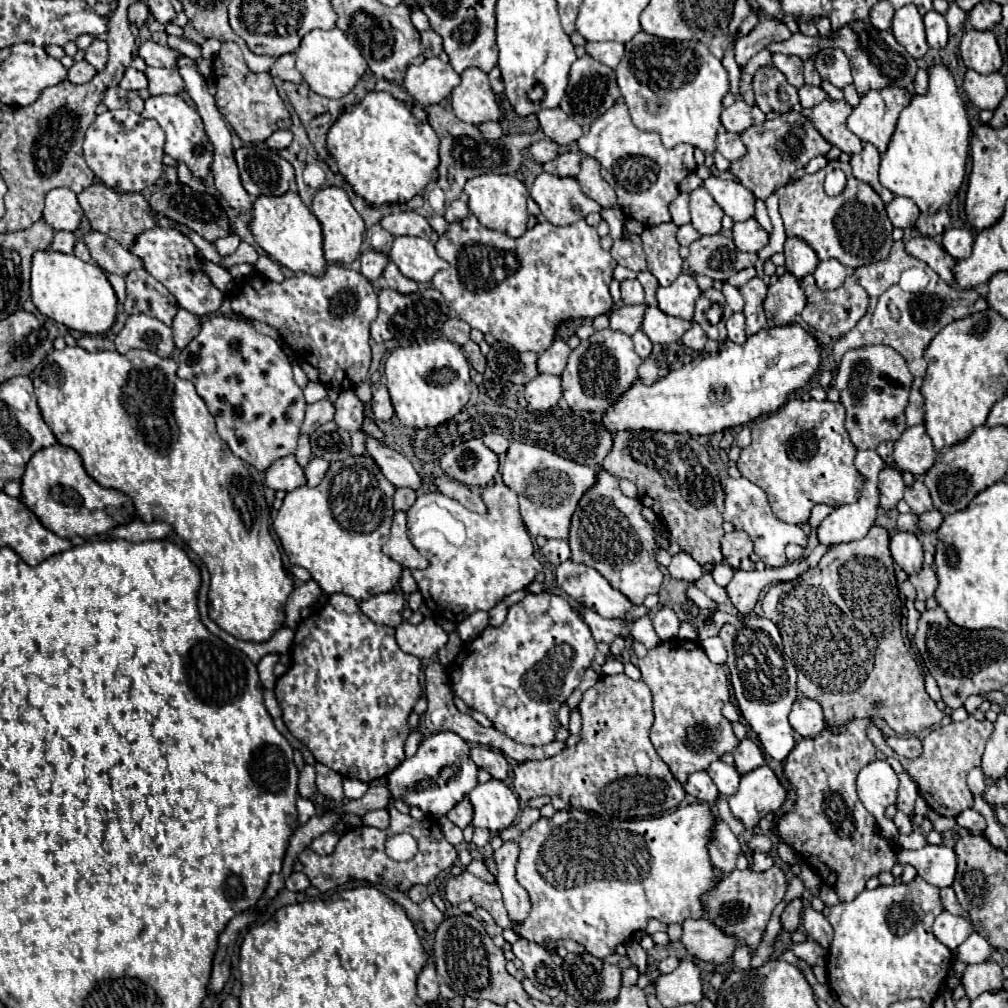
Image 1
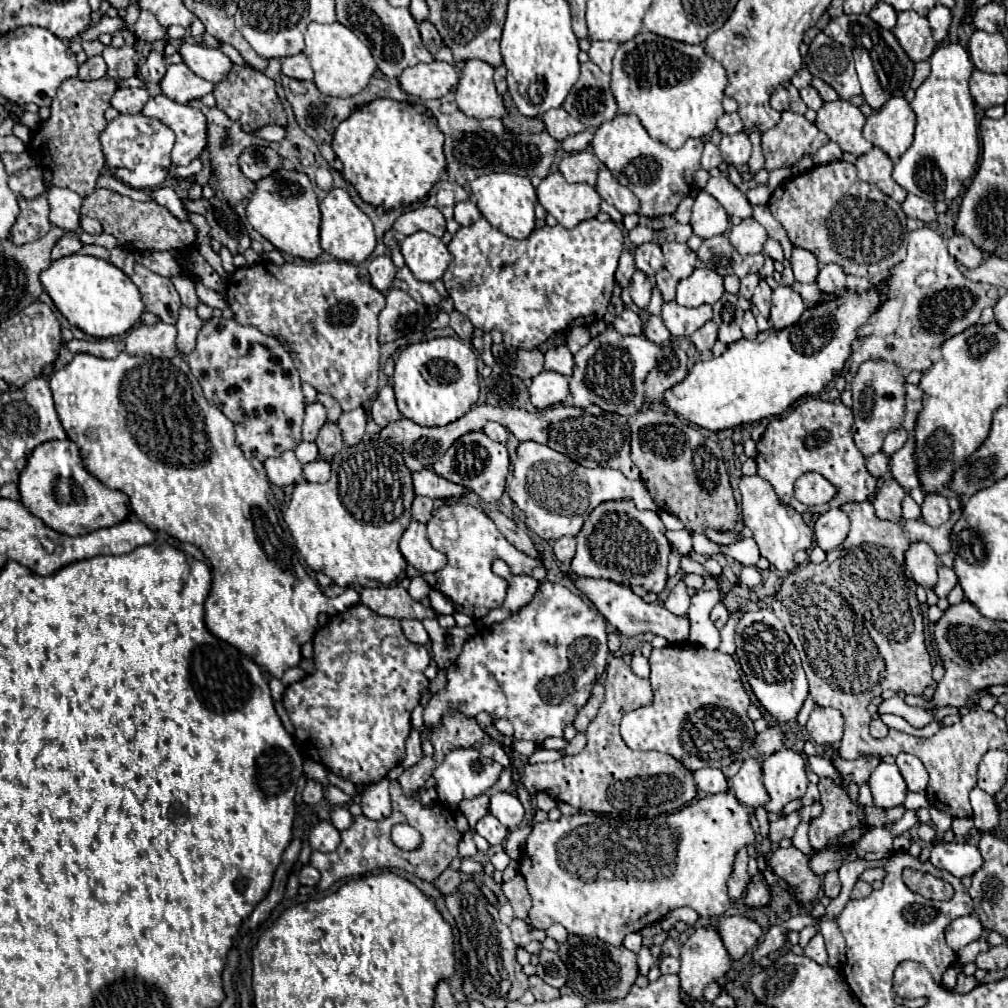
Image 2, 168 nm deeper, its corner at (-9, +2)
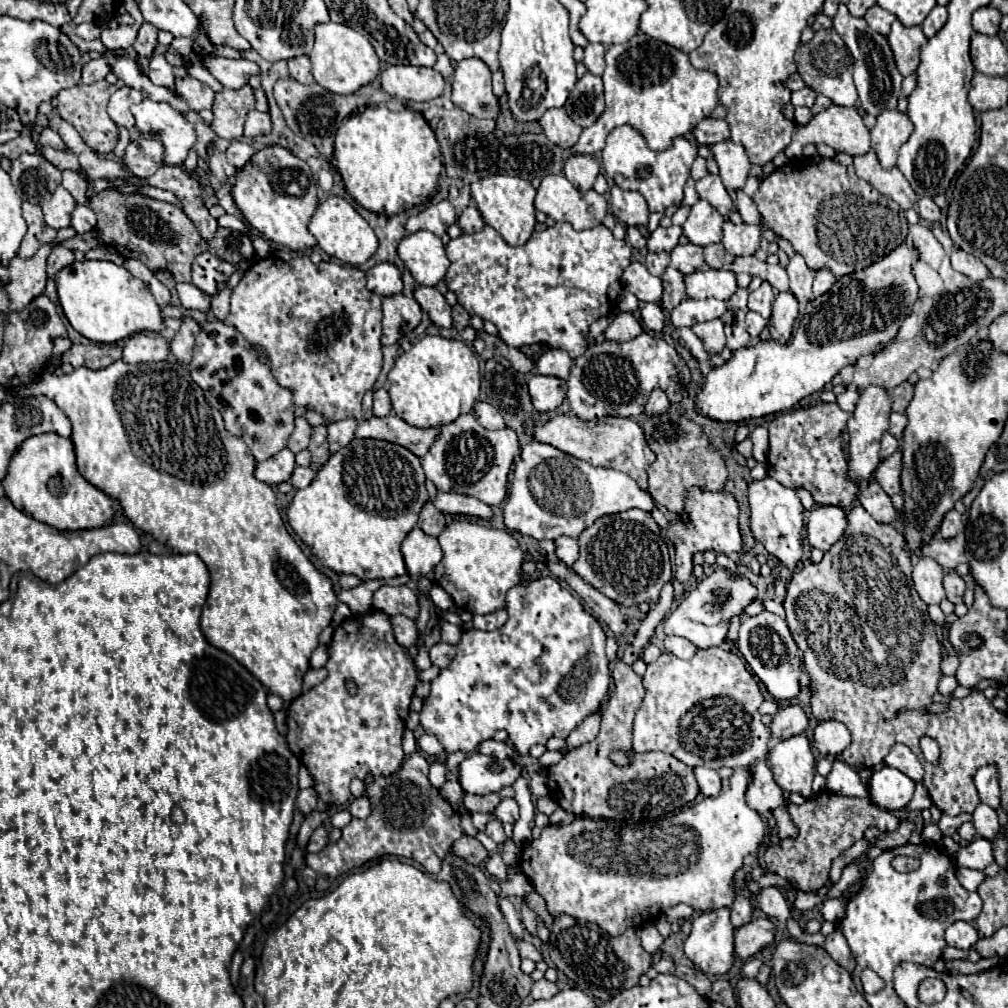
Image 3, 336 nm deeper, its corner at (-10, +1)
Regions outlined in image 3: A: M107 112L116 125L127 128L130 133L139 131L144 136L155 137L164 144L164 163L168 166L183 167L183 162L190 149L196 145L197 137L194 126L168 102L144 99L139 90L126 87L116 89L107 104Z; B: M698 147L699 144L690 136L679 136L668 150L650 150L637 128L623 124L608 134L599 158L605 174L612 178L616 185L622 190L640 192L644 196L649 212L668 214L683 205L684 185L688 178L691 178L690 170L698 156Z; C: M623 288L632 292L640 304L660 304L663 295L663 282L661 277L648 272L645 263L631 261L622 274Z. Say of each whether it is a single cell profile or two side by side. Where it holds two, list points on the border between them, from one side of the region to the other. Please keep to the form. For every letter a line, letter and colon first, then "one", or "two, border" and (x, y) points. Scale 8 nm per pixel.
A: two, border (145, 99), (136, 102), (130, 108), (136, 129)
B: one
C: one

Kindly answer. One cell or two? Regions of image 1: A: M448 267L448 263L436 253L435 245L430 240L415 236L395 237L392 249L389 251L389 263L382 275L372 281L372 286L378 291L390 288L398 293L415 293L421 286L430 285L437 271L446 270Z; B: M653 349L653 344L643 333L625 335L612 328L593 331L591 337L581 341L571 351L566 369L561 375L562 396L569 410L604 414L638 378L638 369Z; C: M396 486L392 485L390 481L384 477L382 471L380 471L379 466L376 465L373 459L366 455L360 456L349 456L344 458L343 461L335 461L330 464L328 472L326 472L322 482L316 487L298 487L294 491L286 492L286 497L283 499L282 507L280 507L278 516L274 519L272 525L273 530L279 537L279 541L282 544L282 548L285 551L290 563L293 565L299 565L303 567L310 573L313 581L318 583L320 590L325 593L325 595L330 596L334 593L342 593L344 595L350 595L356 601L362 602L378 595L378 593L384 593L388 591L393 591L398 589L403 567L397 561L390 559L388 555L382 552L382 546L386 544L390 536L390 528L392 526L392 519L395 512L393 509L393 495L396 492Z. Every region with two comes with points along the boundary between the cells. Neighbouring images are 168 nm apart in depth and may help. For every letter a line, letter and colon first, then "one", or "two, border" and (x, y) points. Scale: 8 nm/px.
A: two, border (389, 260), (405, 276), (412, 278), (421, 285)
B: two, border (631, 336), (633, 350), (642, 360)
C: one

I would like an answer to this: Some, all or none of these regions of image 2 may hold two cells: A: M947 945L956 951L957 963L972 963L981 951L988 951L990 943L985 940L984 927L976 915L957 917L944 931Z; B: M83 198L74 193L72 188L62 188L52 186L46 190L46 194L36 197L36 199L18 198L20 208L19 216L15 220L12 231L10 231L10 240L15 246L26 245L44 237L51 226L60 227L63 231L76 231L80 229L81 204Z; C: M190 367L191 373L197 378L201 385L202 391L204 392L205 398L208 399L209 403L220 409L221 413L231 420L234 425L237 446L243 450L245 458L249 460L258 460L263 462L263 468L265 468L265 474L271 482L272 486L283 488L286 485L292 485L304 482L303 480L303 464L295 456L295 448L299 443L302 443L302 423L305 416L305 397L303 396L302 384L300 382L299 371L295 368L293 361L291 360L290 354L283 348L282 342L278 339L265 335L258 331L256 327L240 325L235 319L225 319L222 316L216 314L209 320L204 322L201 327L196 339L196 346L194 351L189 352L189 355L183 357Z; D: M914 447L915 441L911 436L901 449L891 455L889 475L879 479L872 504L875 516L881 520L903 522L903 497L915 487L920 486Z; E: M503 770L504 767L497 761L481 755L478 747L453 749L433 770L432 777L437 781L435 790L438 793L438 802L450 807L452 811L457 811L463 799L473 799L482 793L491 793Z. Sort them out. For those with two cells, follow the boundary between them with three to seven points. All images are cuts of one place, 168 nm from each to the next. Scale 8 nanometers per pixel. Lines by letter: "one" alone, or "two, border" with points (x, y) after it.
A: two, border (983, 937), (969, 942), (956, 951)
B: two, border (46, 193), (49, 210), (47, 218), (52, 225)
C: two, border (293, 450), (284, 450), (277, 456), (268, 457), (263, 462)
D: two, border (889, 475), (898, 483), (907, 492)
E: one

